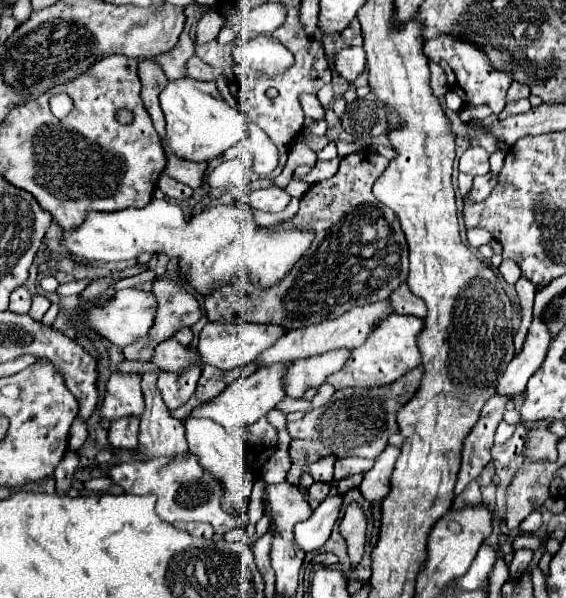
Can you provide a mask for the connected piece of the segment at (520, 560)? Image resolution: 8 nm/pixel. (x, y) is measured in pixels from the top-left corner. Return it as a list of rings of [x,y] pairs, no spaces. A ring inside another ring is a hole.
[[[520,549],[520,551],[516,551],[514,553],[514,559],[512,559],[512,563],[510,563],[510,577],[512,579],[516,579],[516,577],[520,577],[522,575],[522,571],[528,567],[528,563],[532,561],[532,551],[530,549]]]

